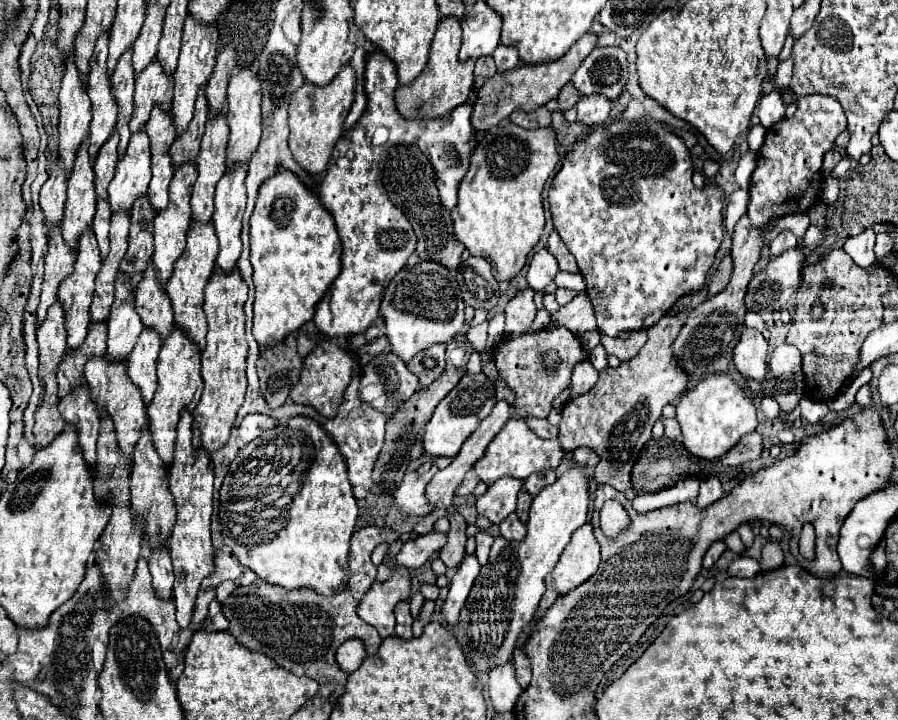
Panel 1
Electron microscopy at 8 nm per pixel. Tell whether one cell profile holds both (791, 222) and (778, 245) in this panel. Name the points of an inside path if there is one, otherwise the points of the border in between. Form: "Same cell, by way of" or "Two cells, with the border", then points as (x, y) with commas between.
Two cells, with the border (768, 245), (782, 230), (790, 230), (800, 241)

